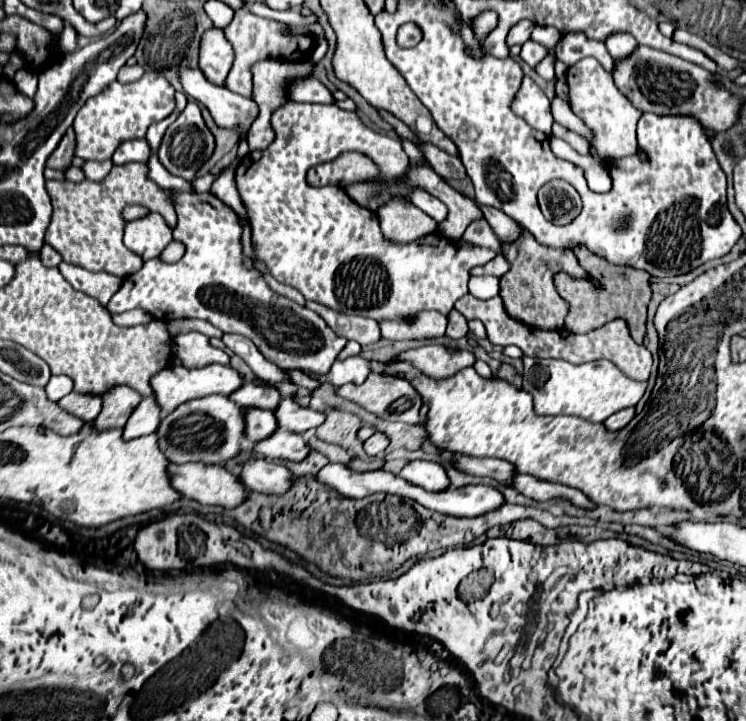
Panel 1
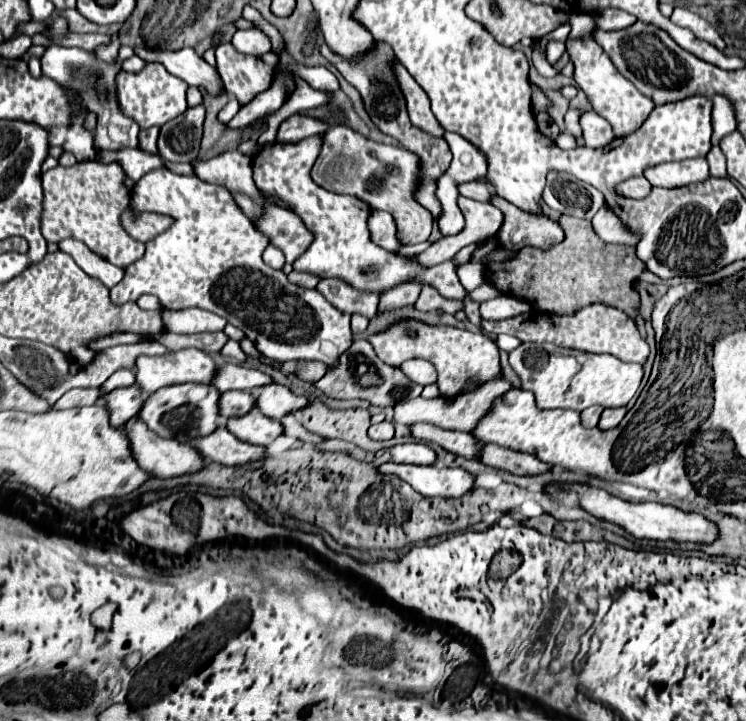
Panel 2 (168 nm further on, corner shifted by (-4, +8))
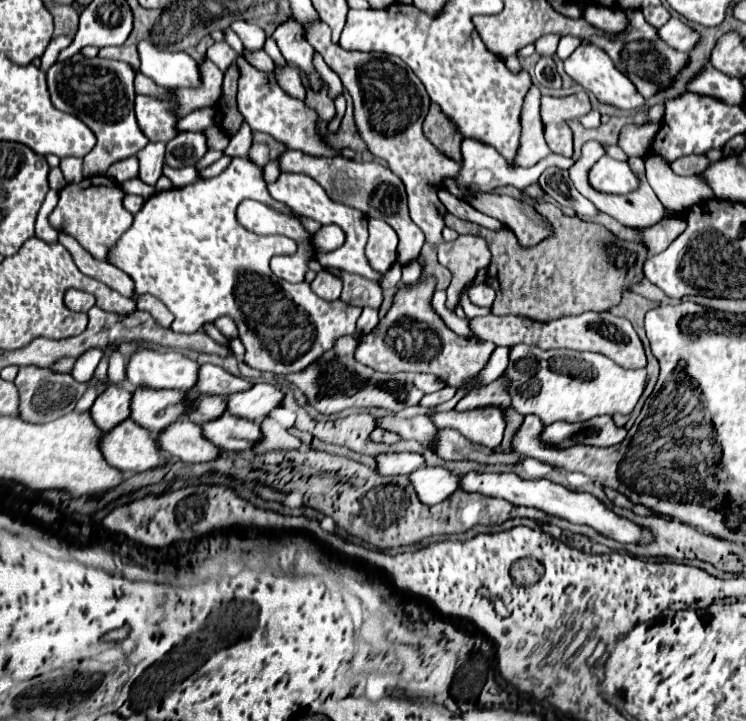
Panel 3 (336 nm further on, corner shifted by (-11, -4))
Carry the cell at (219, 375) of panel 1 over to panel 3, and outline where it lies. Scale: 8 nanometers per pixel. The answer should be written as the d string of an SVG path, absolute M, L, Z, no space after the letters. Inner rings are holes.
M142 350L142 352L136 352L130 360L128 360L128 368L126 368L126 382L124 386L116 388L124 388L124 390L130 390L134 392L138 386L144 386L144 388L178 388L178 390L184 390L184 392L190 392L190 390L196 390L196 384L198 384L198 370L200 370L200 364L180 352L154 352L154 350Z

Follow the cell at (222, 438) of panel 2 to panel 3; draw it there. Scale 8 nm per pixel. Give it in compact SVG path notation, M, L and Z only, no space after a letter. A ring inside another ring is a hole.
M182 420L180 424L172 424L172 428L158 436L162 452L186 462L186 464L202 464L208 460L220 458L222 450L212 444L202 434L202 424Z

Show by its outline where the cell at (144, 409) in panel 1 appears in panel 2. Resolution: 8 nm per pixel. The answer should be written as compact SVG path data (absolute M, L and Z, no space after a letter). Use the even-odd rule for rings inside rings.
M133 384L129 388L115 388L109 394L103 392L101 400L105 408L109 410L109 424L113 424L113 428L119 428L129 418L139 414L141 404L143 404L143 394L141 394L141 388Z

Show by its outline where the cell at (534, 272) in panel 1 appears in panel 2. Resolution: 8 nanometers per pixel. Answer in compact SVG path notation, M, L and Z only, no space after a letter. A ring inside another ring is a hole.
M497 194L491 196L489 204L497 206L505 216L503 226L497 232L503 248L537 246L541 250L547 250L563 240L561 226L543 212L541 214L525 212L515 204L509 204L507 200L501 200L501 196Z

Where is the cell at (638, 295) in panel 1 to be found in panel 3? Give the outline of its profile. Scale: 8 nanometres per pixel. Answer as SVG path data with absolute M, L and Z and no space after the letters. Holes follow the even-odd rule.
M540 200L534 206L544 218L548 218L556 234L532 248L520 248L516 236L512 236L508 228L504 228L504 232L488 232L486 228L460 220L452 214L446 214L444 218L446 226L454 228L458 234L472 234L486 240L492 252L486 284L496 290L492 314L520 314L538 322L550 322L588 310L606 312L622 302L624 290L644 280L642 266L648 252L642 244L618 240L604 226L580 220L576 216L566 216L550 202Z

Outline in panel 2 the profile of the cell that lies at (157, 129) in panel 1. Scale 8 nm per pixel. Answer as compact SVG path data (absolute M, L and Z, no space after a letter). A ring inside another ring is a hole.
M147 128L147 130L141 130L141 136L139 136L139 148L143 152L157 152L157 136L159 136L159 128Z

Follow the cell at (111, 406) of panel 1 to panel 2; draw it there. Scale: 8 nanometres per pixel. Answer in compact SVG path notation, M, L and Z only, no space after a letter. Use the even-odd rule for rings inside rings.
M119 368L115 374L111 374L107 378L107 382L103 384L103 392L111 392L115 388L123 388L123 386L131 386L135 384L135 372L131 368Z

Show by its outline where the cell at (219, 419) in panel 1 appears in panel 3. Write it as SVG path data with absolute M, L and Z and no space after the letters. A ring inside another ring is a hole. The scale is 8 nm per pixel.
M138 388L132 398L132 420L152 434L162 434L170 424L184 420L196 408L188 404L186 392Z

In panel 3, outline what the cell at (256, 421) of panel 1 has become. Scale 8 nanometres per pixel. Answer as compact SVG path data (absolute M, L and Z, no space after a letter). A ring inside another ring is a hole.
M200 396L200 408L196 408L196 416L188 416L192 422L210 422L218 420L226 412L226 398L222 396Z

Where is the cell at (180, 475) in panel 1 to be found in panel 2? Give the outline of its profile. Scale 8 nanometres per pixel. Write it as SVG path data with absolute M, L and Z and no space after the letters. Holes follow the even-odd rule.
M133 418L133 420L129 420L129 424L125 424L121 428L123 428L125 436L129 436L129 440L131 440L133 458L147 474L153 474L157 478L173 478L173 476L193 474L193 472L201 470L201 466L203 466L203 458L199 456L199 452L195 448L191 448L189 444L181 444L177 440L165 440L165 438L157 436L155 432L149 432L149 428L143 424L141 418Z

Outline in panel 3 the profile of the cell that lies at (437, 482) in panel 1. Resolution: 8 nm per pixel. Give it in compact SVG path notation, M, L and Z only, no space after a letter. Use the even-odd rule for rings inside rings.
M392 452L384 456L376 456L376 462L378 462L378 472L382 476L410 474L420 466L424 466L424 456L418 452L400 452L400 454Z

